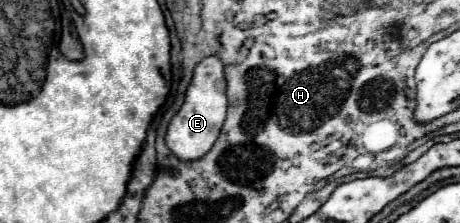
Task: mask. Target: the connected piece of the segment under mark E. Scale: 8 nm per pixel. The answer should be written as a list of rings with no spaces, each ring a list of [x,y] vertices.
[[[207,56],[195,66],[193,78],[185,90],[183,106],[167,124],[167,134],[165,134],[167,148],[179,160],[197,160],[197,156],[205,156],[205,152],[209,152],[209,148],[219,136],[225,112],[227,112],[227,96],[225,96],[223,64],[217,56]]]

